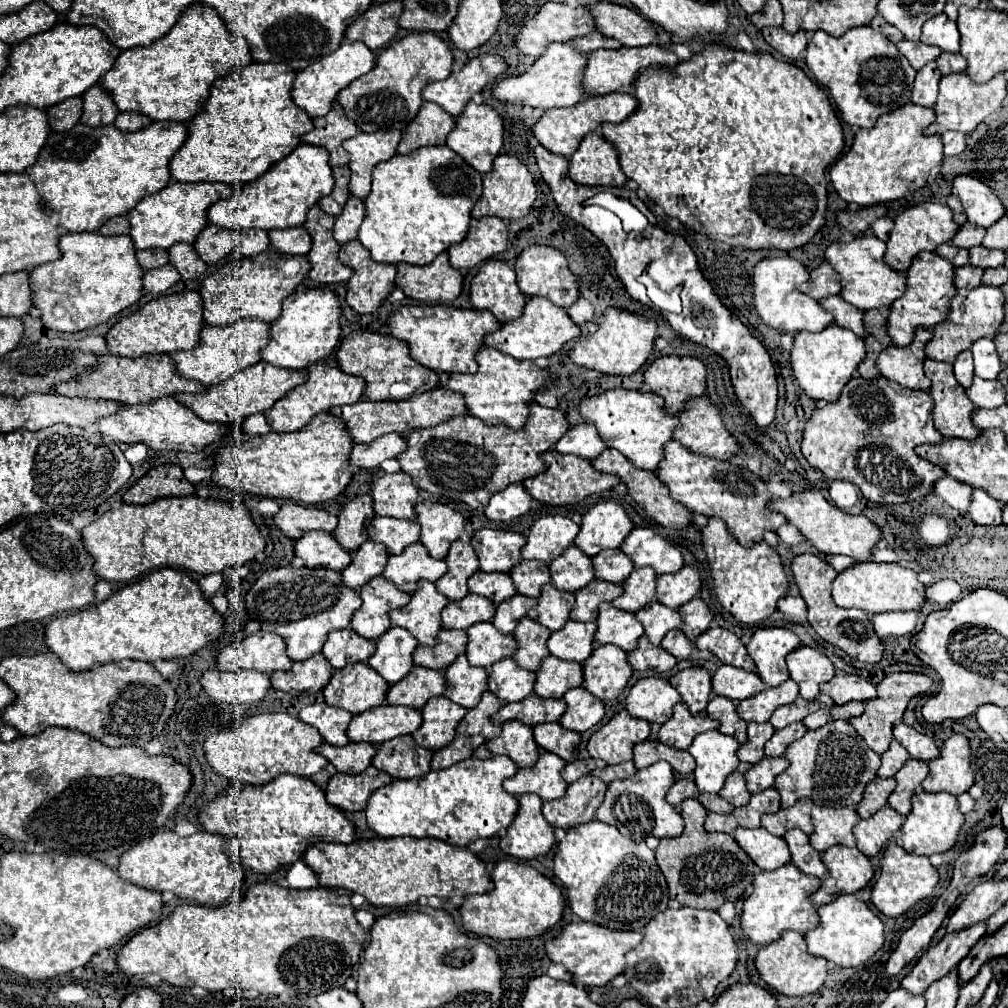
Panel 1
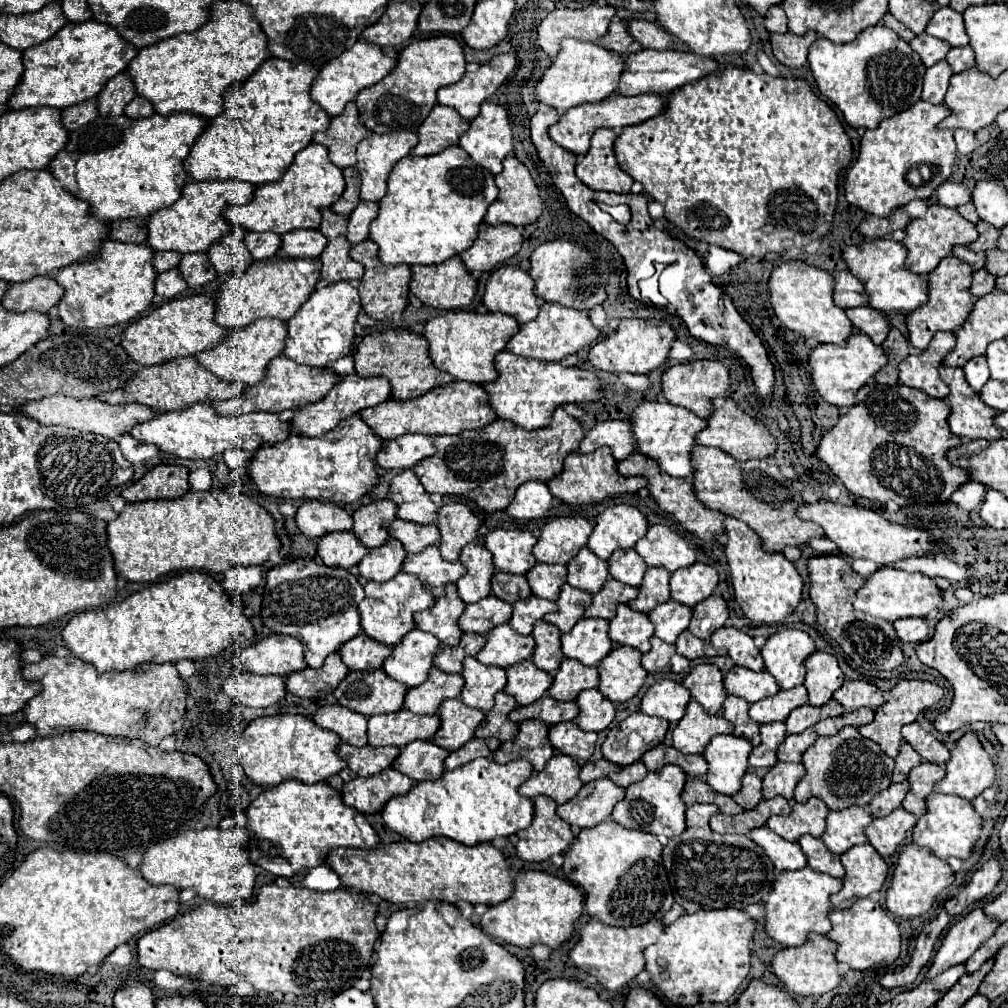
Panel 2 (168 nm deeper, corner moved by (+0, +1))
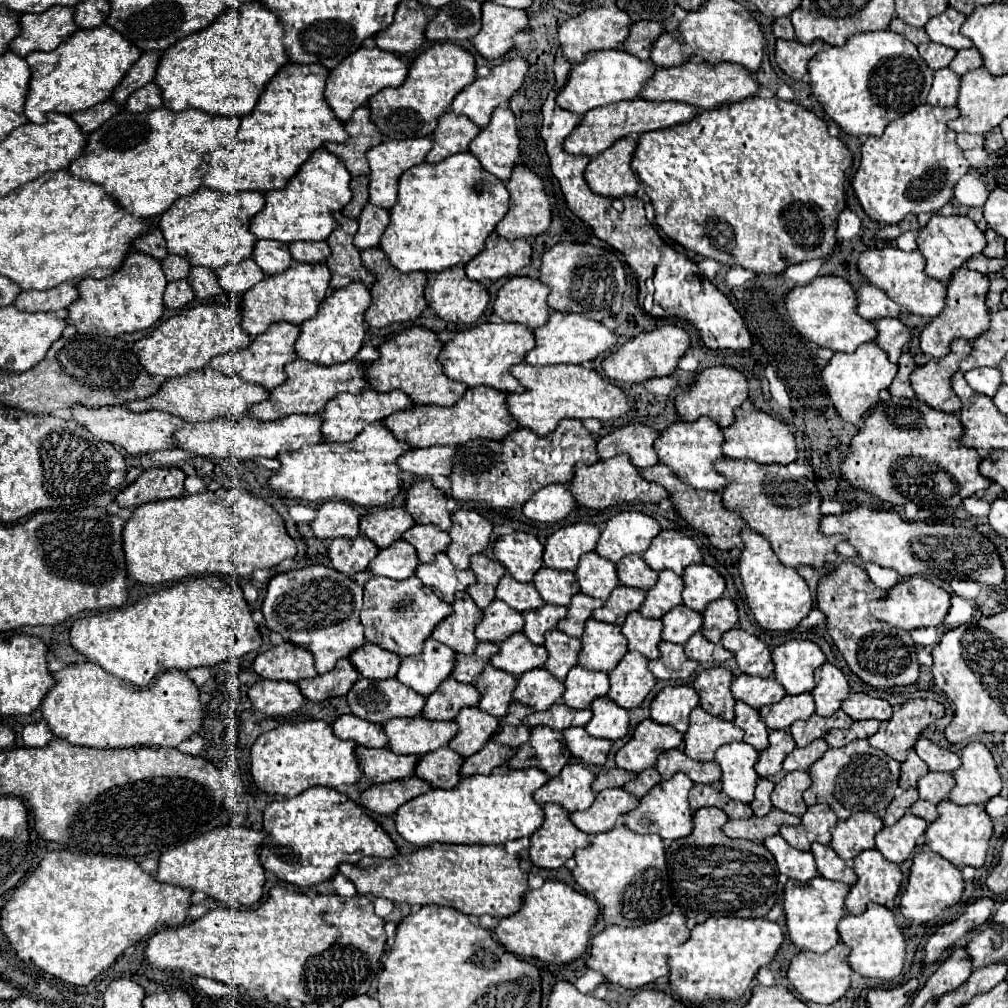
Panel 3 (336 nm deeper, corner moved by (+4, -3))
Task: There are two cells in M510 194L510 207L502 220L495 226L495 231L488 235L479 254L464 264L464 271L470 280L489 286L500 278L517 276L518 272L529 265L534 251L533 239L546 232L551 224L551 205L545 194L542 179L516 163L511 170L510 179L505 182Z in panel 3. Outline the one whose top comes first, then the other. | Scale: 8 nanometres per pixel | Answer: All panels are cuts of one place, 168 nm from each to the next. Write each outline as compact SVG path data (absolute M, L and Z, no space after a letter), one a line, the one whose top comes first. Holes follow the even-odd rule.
M516 163L511 170L510 179L505 183L510 194L510 207L495 226L496 234L508 240L515 240L516 238L533 239L546 232L551 224L552 211L549 197L544 192L542 179L530 169Z
M493 231L486 238L483 250L463 265L464 271L470 280L489 286L500 278L517 276L529 265L533 251L530 238L508 240Z

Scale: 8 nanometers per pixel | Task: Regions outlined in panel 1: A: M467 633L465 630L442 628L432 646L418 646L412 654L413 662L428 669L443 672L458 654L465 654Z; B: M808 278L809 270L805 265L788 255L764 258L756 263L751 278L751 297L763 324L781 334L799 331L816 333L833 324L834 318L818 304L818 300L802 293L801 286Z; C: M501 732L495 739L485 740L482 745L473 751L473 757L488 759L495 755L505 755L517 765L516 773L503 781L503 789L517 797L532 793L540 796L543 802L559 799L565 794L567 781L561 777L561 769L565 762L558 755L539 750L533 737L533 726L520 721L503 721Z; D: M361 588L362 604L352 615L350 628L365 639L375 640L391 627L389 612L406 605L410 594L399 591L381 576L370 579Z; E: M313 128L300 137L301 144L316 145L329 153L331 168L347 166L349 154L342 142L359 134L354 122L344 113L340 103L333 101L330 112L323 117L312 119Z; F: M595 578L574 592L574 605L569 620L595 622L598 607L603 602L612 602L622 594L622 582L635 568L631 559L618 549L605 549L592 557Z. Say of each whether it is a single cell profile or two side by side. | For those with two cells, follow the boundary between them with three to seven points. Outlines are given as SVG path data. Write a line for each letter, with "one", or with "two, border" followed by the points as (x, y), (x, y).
A: one
B: one
C: two, border (540, 751), (532, 764), (517, 768)
D: one
E: one
F: two, border (594, 578), (607, 580), (620, 584)

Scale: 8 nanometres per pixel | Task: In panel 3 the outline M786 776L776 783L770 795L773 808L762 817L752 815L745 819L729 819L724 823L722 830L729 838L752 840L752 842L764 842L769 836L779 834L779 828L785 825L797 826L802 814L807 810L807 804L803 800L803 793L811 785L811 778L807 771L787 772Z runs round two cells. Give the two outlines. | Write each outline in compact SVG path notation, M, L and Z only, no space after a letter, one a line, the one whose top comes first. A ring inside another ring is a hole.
M807 771L787 772L786 776L776 783L770 795L772 806L780 810L802 817L807 810L803 793L811 785Z
M773 807L762 817L752 815L745 819L729 819L722 830L729 838L762 843L769 836L779 834L781 826L797 826L800 821L801 817Z

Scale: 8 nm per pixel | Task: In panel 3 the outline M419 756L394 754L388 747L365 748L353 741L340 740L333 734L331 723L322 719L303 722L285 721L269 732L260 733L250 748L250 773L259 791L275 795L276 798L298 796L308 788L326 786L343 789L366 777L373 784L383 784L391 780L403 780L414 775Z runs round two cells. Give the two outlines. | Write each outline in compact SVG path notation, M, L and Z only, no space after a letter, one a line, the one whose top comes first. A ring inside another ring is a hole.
M285 721L256 738L250 748L250 773L259 791L276 798L298 796L308 788L318 786L343 789L363 778L355 747L353 741L337 738L328 721Z
M357 745L355 755L363 777L371 785L403 780L414 775L419 760L416 755L394 754L388 747L375 749Z

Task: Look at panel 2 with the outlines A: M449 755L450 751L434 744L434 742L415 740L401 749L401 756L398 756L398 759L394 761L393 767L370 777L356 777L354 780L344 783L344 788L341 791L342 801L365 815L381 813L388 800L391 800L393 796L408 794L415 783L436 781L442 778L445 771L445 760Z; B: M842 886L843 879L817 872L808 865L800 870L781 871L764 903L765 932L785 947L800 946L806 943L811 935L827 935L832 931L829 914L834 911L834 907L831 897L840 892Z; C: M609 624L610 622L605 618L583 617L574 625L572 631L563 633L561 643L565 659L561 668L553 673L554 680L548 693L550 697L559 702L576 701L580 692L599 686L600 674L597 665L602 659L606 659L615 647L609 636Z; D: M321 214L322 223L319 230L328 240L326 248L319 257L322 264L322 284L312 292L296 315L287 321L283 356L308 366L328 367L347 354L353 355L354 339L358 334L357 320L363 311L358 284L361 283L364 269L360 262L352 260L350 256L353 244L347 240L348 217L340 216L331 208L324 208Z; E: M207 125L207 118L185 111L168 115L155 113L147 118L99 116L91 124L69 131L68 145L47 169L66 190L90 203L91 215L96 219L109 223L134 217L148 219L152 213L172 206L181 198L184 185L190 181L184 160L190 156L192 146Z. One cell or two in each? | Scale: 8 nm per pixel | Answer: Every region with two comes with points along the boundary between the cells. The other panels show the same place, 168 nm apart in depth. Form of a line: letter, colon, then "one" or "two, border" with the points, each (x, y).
A: two, border (392, 767), (401, 771), (415, 782)
B: one
C: two, border (565, 659), (575, 659), (583, 665), (596, 667)
D: two, border (322, 283), (346, 280), (357, 284)
E: one

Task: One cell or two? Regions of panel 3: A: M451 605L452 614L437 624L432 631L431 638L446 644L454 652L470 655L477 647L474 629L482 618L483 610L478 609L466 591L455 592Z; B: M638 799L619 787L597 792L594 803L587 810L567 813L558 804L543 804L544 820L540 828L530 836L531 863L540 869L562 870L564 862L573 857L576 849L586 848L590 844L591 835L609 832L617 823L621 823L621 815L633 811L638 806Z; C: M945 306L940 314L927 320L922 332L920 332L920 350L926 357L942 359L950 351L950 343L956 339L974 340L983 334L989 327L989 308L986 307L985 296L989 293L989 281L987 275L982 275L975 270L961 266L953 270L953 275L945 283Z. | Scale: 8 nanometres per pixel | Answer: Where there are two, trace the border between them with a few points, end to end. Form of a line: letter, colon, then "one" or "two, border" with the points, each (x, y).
A: one
B: two, border (569, 813), (569, 819), (580, 830), (590, 835)
C: one

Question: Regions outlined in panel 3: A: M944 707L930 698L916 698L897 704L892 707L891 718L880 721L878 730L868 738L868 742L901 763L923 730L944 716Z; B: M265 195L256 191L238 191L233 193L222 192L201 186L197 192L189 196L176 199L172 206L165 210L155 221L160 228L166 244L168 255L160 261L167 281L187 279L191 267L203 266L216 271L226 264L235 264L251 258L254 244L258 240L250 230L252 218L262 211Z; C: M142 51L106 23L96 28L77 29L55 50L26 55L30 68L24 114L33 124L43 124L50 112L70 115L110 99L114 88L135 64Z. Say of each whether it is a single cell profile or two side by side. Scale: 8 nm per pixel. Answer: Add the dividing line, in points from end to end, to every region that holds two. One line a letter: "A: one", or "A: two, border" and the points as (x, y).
A: one
B: two, border (168, 255), (170, 253), (181, 255), (191, 266)
C: one

